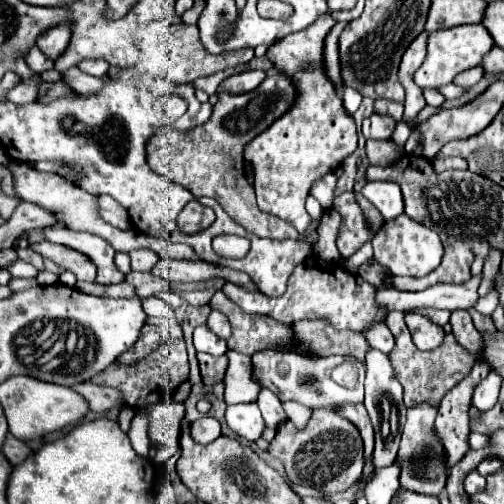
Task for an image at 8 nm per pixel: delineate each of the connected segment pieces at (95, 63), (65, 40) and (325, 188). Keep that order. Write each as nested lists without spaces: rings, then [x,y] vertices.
[[[88,59],[88,61],[82,61],[78,65],[80,71],[88,73],[88,75],[94,75],[94,77],[106,77],[108,75],[108,63],[106,61],[100,61],[100,59]]]
[[[58,25],[58,27],[52,27],[46,33],[42,33],[40,39],[36,41],[36,45],[40,47],[40,51],[46,57],[58,59],[66,51],[70,39],[72,39],[72,29],[68,25]]]
[[[326,173],[324,177],[316,179],[310,187],[310,195],[316,197],[316,201],[324,207],[330,209],[332,201],[334,201],[334,189],[336,189],[336,175],[334,173]]]

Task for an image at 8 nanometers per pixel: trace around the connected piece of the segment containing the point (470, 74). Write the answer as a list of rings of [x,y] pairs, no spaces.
[[[478,65],[478,67],[472,67],[472,69],[468,69],[468,71],[462,71],[454,81],[456,81],[458,85],[466,85],[466,87],[470,87],[470,85],[478,83],[482,77],[484,77],[484,67]]]

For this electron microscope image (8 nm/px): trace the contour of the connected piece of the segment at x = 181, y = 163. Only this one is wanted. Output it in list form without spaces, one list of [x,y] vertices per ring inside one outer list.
[[[266,77],[266,81],[256,87],[256,91],[244,95],[220,95],[208,123],[192,129],[192,135],[190,131],[180,133],[176,129],[162,129],[156,133],[146,145],[148,165],[152,171],[168,177],[172,183],[192,191],[196,199],[204,195],[216,199],[238,225],[256,237],[298,239],[300,235],[296,229],[292,229],[292,225],[258,209],[254,187],[248,183],[242,165],[244,147],[268,125],[272,125],[272,121],[284,113],[288,105],[292,105],[294,97],[294,85],[286,77]]]

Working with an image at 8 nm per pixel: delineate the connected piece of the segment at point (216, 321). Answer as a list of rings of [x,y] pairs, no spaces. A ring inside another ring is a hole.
[[[212,311],[206,325],[208,325],[208,329],[210,329],[212,333],[220,335],[222,339],[228,339],[228,337],[230,337],[230,323],[228,323],[226,315],[222,315],[222,313],[218,313],[218,311]]]

